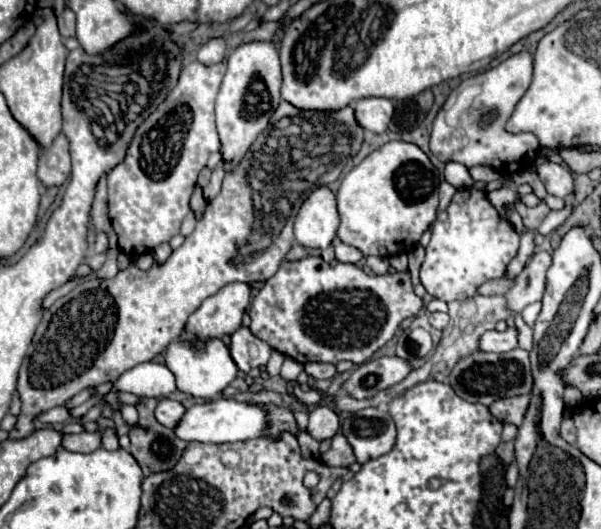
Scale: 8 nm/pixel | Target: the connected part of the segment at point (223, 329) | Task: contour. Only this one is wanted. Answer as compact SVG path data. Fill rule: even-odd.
M229 283L215 295L207 297L201 307L189 317L183 337L197 335L199 339L231 335L241 327L241 317L249 307L251 287L245 283Z

